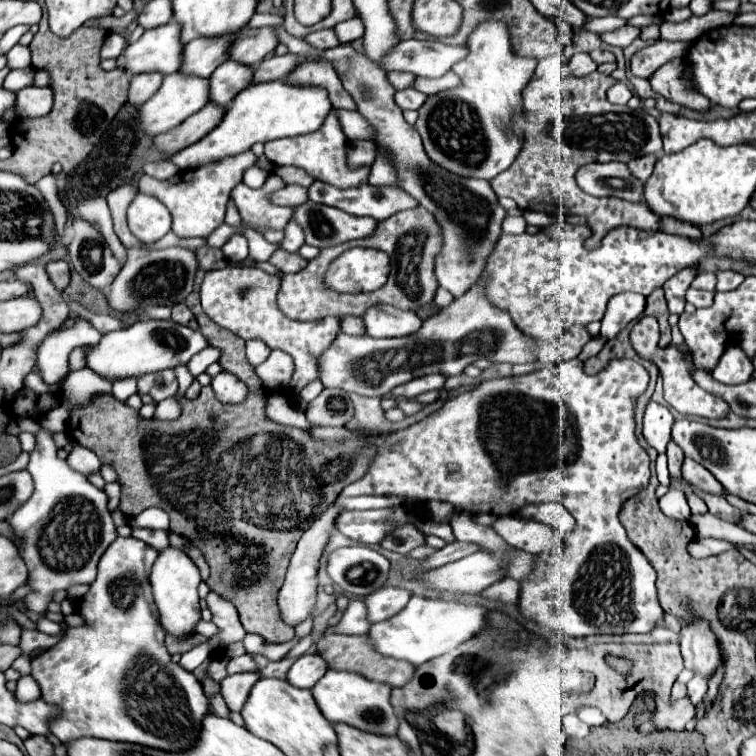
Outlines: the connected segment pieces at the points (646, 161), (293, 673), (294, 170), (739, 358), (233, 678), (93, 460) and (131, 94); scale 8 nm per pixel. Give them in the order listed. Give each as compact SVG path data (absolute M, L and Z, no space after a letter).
M646 155L646 157L638 157L638 159L632 159L630 163L628 163L628 169L630 169L630 173L636 177L636 179L640 179L640 181L646 181L648 177L650 177L650 173L652 173L652 169L654 169L654 163L656 163L656 155Z
M302 655L290 667L286 681L298 689L310 689L326 671L328 665L320 655Z
M276 167L276 173L284 179L284 183L298 183L298 185L304 185L308 187L310 183L314 183L316 179L312 175L308 175L306 171L302 171L300 167Z
M728 349L712 373L714 379L720 383L740 385L752 377L754 367L752 361L746 357L746 353L742 353L742 349Z
M248 671L248 673L234 673L234 675L228 675L220 681L220 693L228 705L230 711L240 711L254 681L258 681L260 675L254 673L254 671Z
M74 445L74 449L72 449L72 453L68 455L68 465L74 469L74 471L78 471L78 473L82 473L82 475L92 475L92 473L98 473L100 471L100 459L90 451L90 449L86 449L86 447L82 447L82 445Z
M142 73L138 77L132 77L126 103L140 107L142 103L146 103L158 91L158 85L162 85L160 73Z

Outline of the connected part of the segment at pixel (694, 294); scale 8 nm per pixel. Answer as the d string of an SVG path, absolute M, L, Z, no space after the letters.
M688 289L686 293L686 301L692 303L696 309L700 307L710 307L712 305L714 295L710 291L698 291L698 289Z

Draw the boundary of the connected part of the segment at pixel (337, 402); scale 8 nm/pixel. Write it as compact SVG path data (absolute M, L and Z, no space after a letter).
M322 389L322 393L308 403L306 417L314 425L344 427L354 415L350 393L344 389Z

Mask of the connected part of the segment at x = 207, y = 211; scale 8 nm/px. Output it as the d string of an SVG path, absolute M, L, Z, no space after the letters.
M246 151L246 153L240 153L238 157L226 157L226 161L218 161L214 165L204 165L202 169L196 169L196 171L194 169L182 171L184 175L174 175L172 179L166 179L166 181L158 181L158 179L142 173L140 191L156 197L158 201L162 201L168 207L168 211L172 215L172 231L178 237L207 237L208 246L222 247L228 241L228 237L232 233L236 233L236 229L232 229L231 226L224 223L224 213L226 213L226 203L230 199L230 191L238 183L242 183L244 171L248 167L252 167L254 163L256 163L254 153Z

